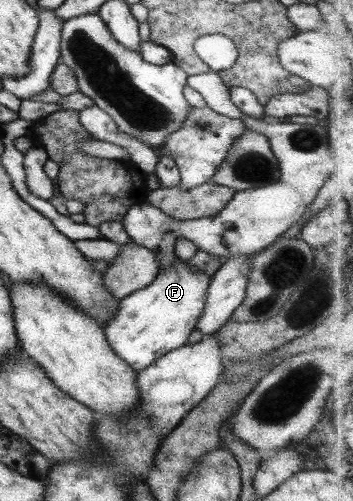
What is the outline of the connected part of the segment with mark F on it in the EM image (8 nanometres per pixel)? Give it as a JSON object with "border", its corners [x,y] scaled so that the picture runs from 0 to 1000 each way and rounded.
{"border":[[[499,517],[476,535],[459,537],[419,571],[374,581],[337,599],[329,629],[317,629],[317,637],[306,637],[306,645],[292,655],[306,691],[331,713],[346,717],[346,723],[357,723],[363,733],[385,743],[402,741],[479,699],[521,691],[533,671],[552,659],[561,635],[572,629],[572,617],[581,617],[592,563],[586,547],[555,533],[541,533],[516,517]]]}

